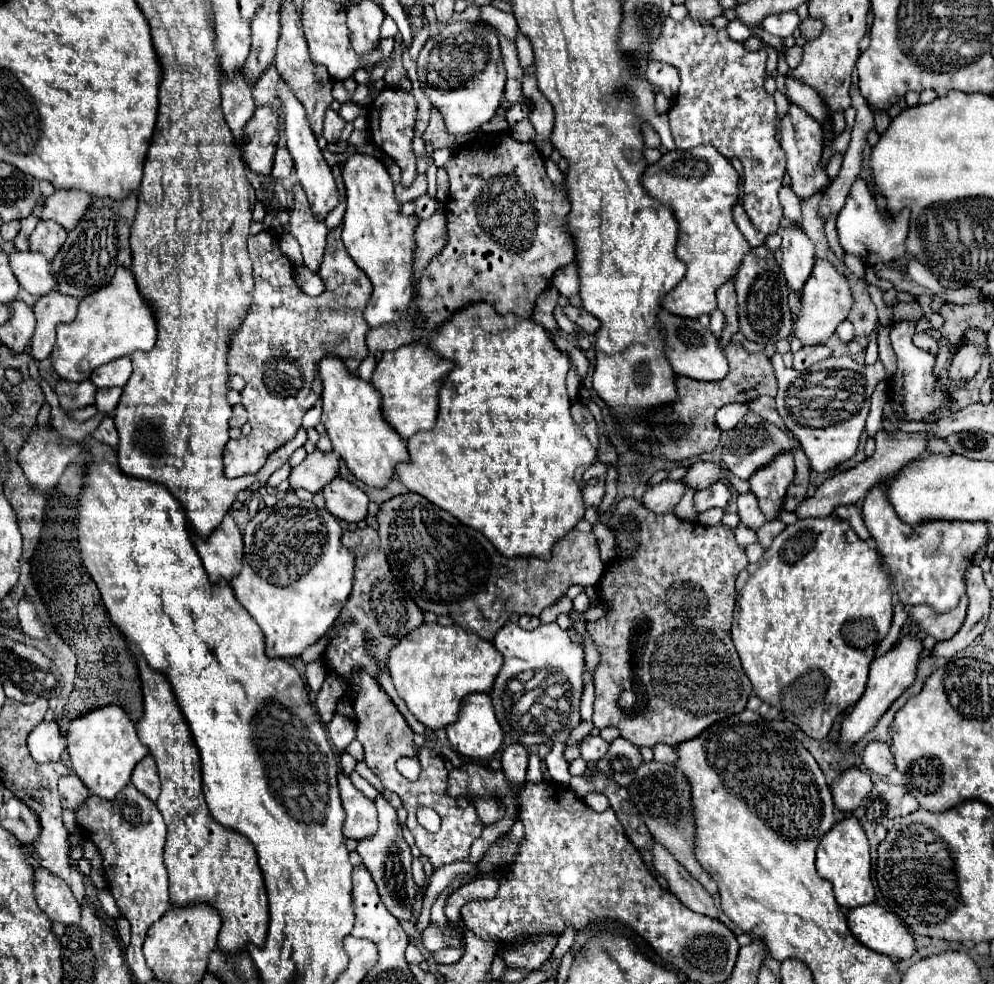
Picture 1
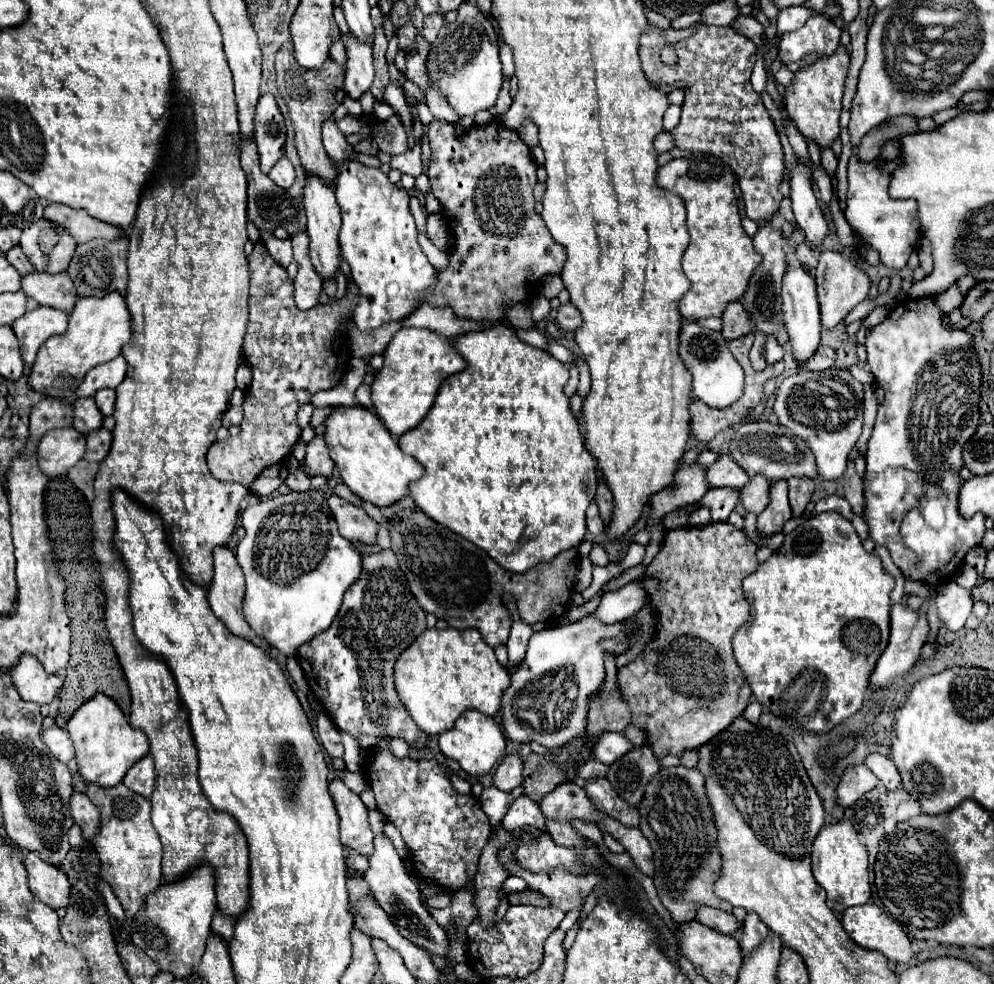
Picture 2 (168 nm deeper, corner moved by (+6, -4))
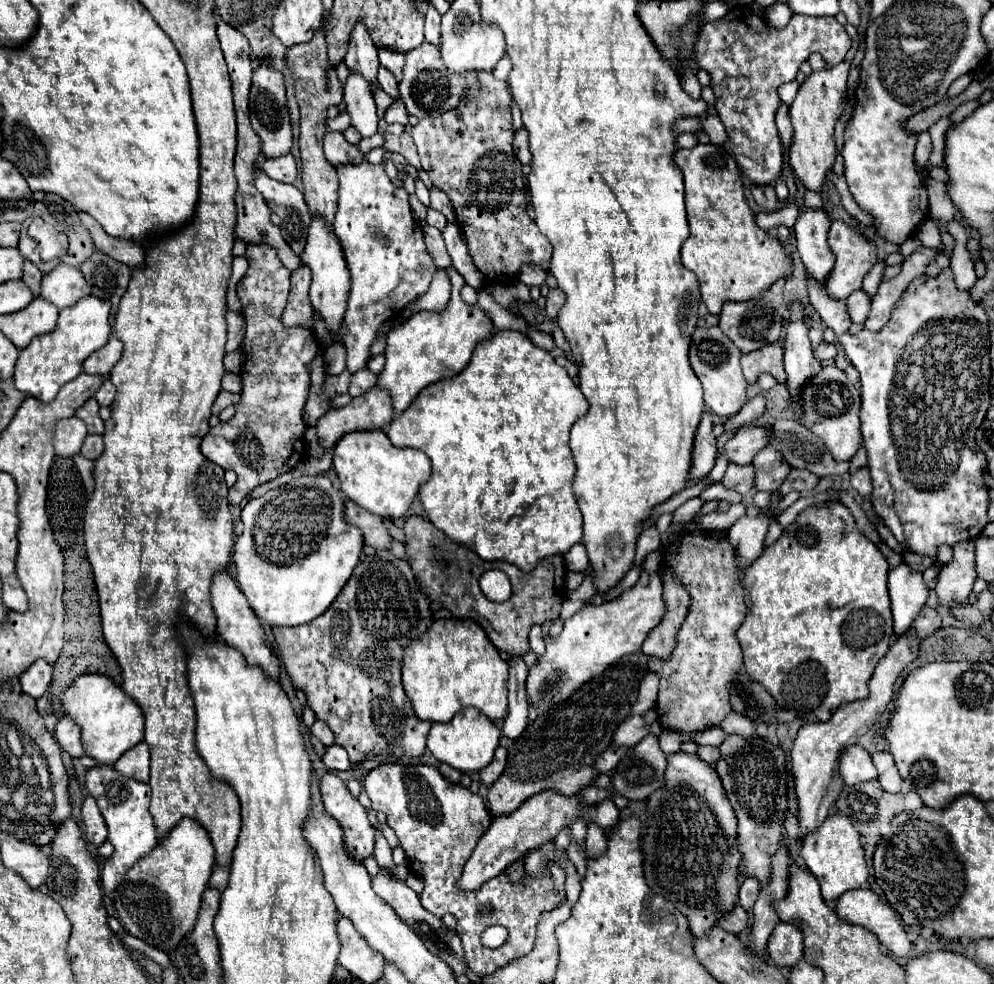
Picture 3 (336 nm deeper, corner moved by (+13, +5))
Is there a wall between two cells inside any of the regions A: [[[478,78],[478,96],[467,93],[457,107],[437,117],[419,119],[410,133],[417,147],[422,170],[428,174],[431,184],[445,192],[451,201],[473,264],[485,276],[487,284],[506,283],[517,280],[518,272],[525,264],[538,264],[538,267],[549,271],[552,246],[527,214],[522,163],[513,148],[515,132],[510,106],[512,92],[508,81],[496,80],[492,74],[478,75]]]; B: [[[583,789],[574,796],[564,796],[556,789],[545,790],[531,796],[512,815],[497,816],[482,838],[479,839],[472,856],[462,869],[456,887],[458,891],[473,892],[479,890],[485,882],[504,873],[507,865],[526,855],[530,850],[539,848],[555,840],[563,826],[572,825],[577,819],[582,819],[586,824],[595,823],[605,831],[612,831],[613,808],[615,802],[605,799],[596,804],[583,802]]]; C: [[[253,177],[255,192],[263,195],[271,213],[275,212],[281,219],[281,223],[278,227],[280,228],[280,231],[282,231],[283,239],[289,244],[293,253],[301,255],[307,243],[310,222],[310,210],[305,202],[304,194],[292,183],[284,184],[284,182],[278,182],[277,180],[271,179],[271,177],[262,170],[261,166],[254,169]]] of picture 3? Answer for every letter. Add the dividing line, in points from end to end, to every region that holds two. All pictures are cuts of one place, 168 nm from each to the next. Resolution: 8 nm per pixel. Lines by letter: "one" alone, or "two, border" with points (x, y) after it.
A: one
B: one
C: one

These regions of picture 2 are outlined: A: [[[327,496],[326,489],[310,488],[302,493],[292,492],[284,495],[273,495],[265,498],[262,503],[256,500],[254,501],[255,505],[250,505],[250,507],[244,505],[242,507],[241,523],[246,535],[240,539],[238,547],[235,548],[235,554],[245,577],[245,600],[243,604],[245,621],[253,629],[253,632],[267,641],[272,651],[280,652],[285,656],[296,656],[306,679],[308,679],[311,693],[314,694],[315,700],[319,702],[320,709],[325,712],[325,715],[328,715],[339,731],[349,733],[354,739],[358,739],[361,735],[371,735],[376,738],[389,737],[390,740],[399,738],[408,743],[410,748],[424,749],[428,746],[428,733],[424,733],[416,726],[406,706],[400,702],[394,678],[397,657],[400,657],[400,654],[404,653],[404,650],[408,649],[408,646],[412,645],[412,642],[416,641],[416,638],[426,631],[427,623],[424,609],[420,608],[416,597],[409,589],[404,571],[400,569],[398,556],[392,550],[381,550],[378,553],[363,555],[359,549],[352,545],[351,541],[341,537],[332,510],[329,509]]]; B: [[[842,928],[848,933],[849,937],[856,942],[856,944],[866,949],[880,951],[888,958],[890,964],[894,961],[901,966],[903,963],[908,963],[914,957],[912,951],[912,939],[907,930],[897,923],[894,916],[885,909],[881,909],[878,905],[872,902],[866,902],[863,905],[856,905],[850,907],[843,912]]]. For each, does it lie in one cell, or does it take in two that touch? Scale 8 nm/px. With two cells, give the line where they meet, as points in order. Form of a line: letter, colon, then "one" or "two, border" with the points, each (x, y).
A: two, border (363, 555), (359, 577), (345, 591), (341, 605), (329, 626), (304, 642), (295, 655)
B: one

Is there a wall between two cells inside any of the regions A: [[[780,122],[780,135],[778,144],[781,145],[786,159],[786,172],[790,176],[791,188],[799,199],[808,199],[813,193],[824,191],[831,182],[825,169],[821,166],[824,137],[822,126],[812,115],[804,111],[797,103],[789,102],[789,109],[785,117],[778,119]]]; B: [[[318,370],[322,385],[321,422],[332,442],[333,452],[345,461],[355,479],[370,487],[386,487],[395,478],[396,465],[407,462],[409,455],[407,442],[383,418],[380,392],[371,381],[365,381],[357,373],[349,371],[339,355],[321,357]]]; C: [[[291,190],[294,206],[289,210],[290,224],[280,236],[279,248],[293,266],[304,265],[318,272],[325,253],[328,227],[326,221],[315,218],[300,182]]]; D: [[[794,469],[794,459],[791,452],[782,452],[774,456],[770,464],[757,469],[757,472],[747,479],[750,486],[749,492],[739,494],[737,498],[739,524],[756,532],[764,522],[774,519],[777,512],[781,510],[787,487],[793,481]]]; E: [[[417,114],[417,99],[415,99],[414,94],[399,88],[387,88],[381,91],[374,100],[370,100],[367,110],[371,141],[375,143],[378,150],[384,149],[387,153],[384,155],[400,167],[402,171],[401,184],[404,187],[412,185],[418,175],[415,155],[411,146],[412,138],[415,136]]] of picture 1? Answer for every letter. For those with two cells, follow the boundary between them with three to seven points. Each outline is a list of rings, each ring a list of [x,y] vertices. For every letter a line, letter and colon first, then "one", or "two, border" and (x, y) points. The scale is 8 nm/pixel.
A: one
B: one
C: two, border (285, 233), (291, 234), (299, 244), (303, 264)
D: two, border (749, 492), (756, 497), (759, 509), (767, 519)
E: one

